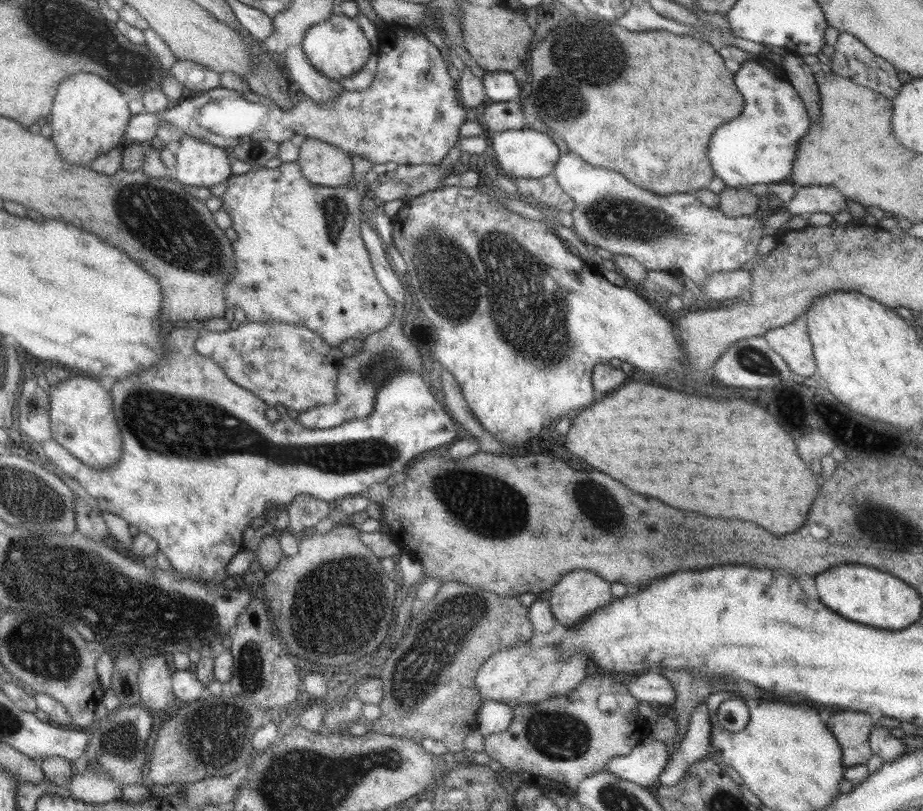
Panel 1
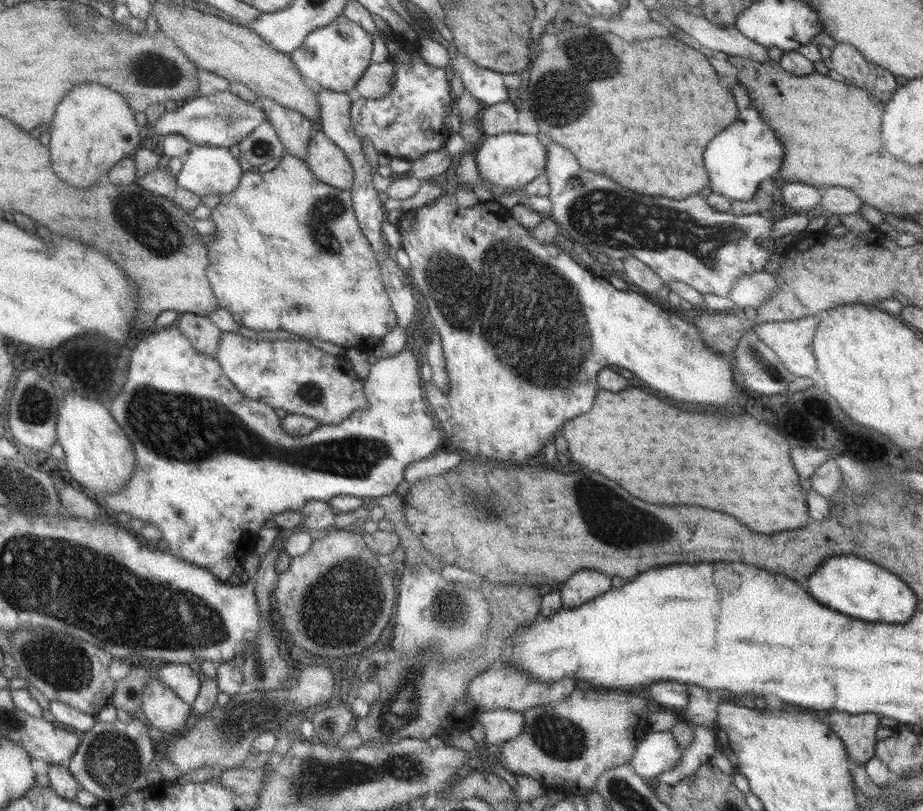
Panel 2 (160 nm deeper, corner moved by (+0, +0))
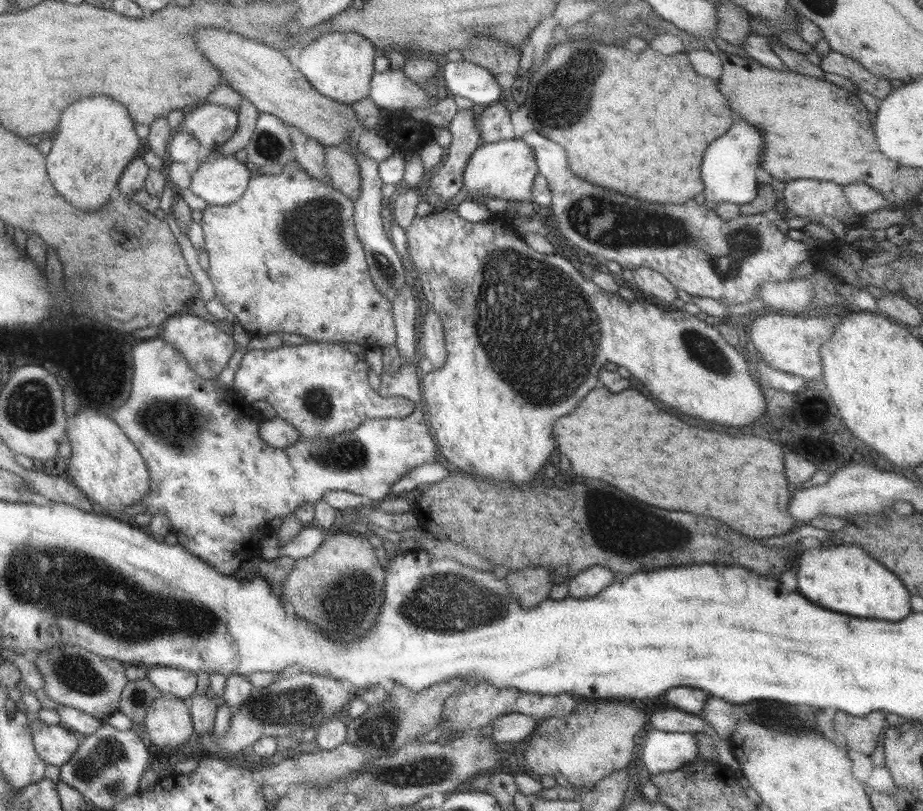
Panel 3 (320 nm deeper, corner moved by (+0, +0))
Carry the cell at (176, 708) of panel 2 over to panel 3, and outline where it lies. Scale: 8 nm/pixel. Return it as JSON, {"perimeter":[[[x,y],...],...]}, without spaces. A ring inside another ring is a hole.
{"perimeter":[[[166,694],[153,700],[142,723],[149,742],[170,758],[178,746],[187,742],[194,732],[188,704]]]}

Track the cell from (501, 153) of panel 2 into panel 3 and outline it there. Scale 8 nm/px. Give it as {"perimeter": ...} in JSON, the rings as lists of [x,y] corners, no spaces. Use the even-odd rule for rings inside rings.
{"perimeter":[[[520,139],[483,143],[472,152],[463,169],[462,189],[471,201],[477,203],[485,198],[530,201],[531,187],[537,174],[533,151]]]}

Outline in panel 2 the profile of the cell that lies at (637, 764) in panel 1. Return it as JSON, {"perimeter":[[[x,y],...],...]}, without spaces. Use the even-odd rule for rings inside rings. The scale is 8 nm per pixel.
{"perimeter":[[[650,730],[636,744],[629,766],[643,780],[671,772],[679,764],[682,749],[671,731]]]}

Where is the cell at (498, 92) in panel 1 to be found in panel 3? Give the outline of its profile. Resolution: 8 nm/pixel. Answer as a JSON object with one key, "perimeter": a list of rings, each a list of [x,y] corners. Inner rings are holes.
{"perimeter":[[[460,60],[445,61],[443,74],[446,90],[450,96],[462,96],[473,104],[491,104],[501,96],[495,77],[481,66]]]}

